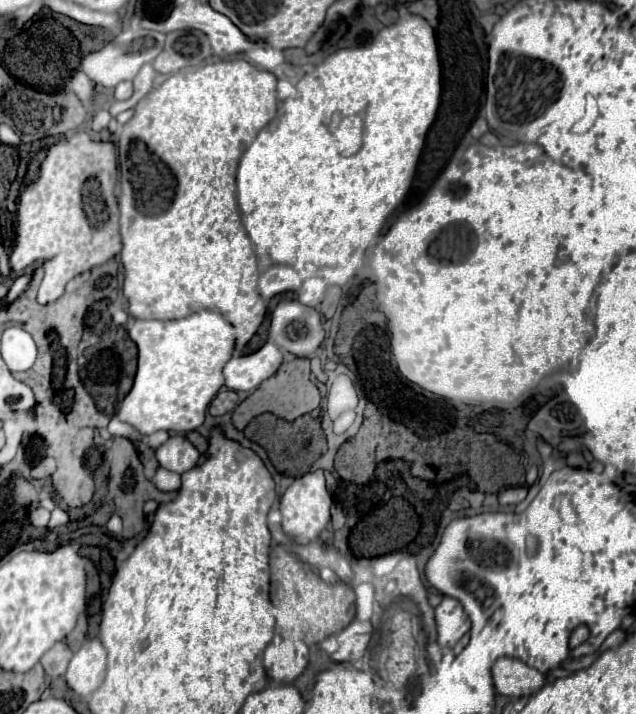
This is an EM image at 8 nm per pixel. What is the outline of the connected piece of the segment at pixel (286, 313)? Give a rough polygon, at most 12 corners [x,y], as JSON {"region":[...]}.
{"region":[[297,300],[271,314],[269,340],[311,358],[325,338],[321,316]]}

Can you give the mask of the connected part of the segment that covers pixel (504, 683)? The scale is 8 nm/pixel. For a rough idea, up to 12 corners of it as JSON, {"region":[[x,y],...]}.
{"region":[[517,658],[493,666],[495,690],[509,698],[535,694],[545,676]]}

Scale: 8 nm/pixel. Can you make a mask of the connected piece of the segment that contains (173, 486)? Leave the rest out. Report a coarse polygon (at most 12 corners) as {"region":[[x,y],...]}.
{"region":[[159,468],[153,482],[163,492],[181,488],[181,474]]}

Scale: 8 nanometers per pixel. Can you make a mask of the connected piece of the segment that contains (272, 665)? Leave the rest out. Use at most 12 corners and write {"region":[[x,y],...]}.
{"region":[[303,640],[265,648],[265,672],[291,684],[307,666]]}

